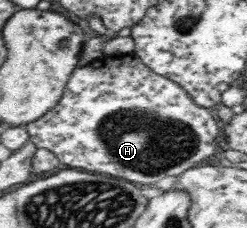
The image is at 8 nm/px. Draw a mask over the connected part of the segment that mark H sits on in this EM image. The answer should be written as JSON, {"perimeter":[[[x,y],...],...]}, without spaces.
{"perimeter":[[[103,52],[99,58],[95,58],[87,64],[77,66],[73,71],[69,82],[65,86],[65,90],[56,102],[55,106],[52,106],[45,114],[42,114],[38,119],[28,122],[25,125],[27,132],[29,133],[30,140],[37,145],[37,148],[46,148],[57,155],[57,158],[71,168],[82,169],[83,171],[89,171],[97,174],[108,174],[115,178],[123,178],[125,180],[134,182],[143,186],[153,185],[159,180],[163,180],[165,176],[175,176],[175,174],[183,174],[183,172],[195,168],[209,156],[213,156],[213,152],[216,149],[216,143],[213,142],[219,134],[219,126],[217,126],[217,120],[213,117],[211,110],[207,107],[197,105],[191,95],[187,92],[187,89],[183,89],[183,86],[179,83],[172,81],[171,79],[155,73],[151,67],[147,66],[147,63],[141,61],[141,57],[137,53],[129,54],[114,54],[107,55]]]}

